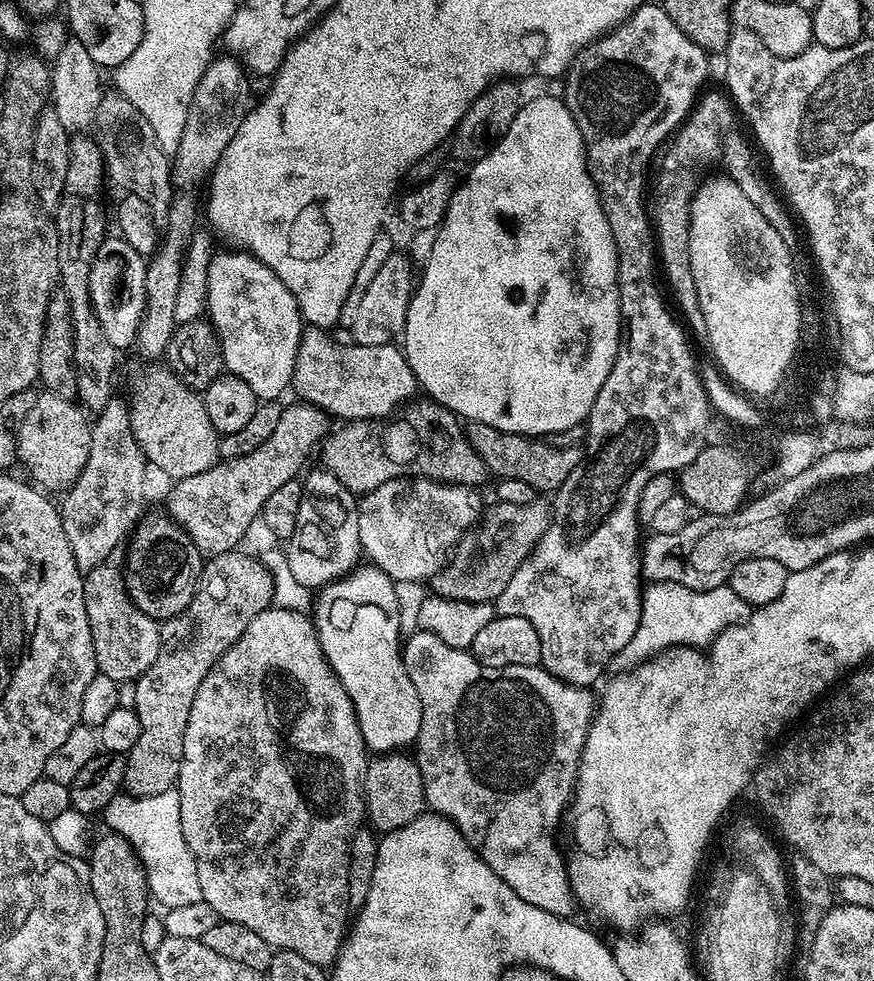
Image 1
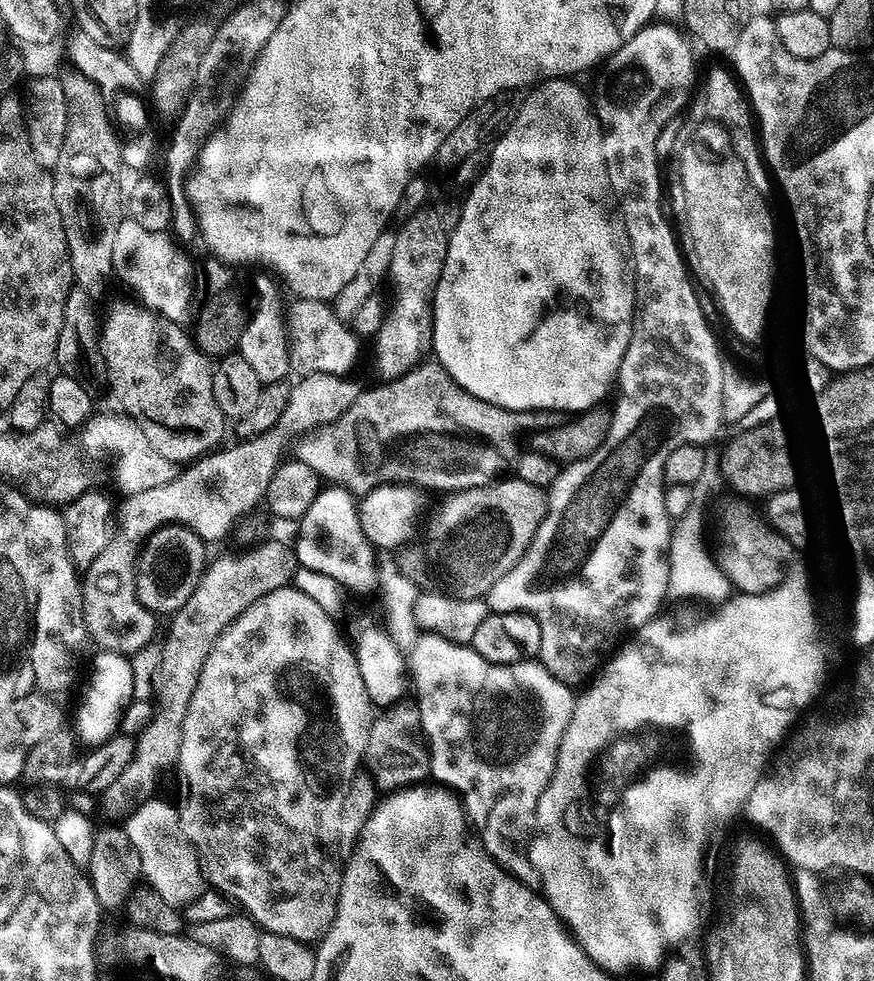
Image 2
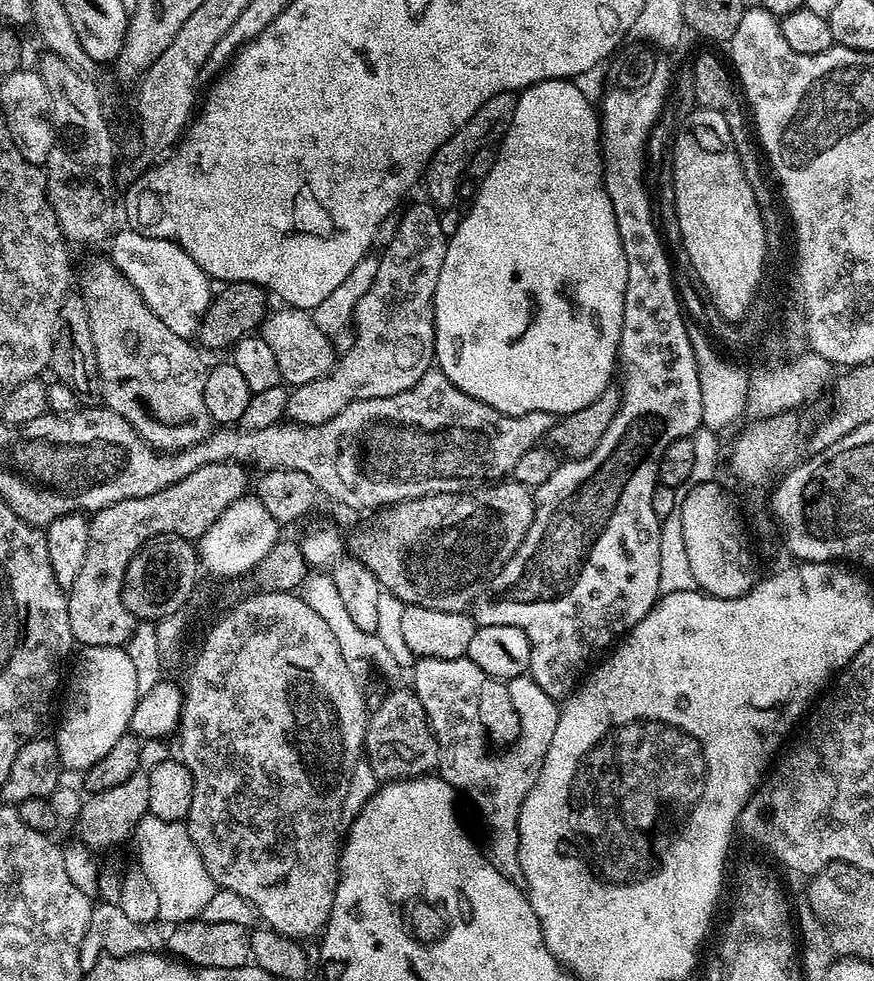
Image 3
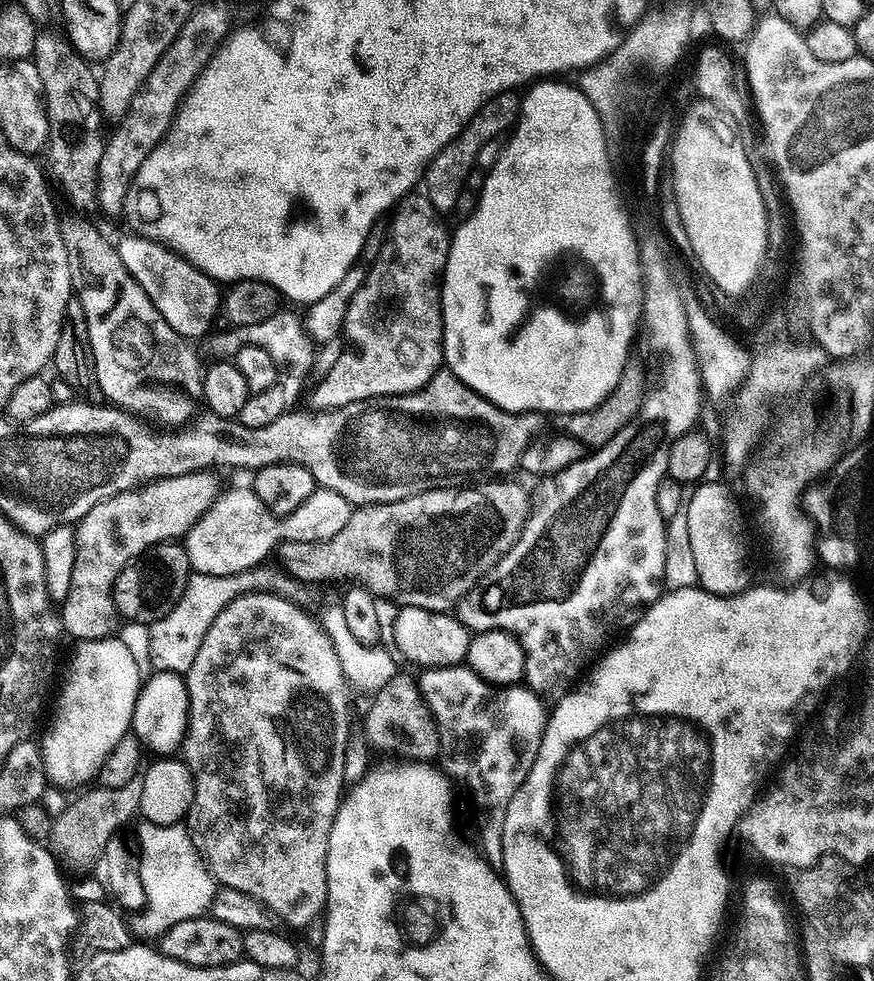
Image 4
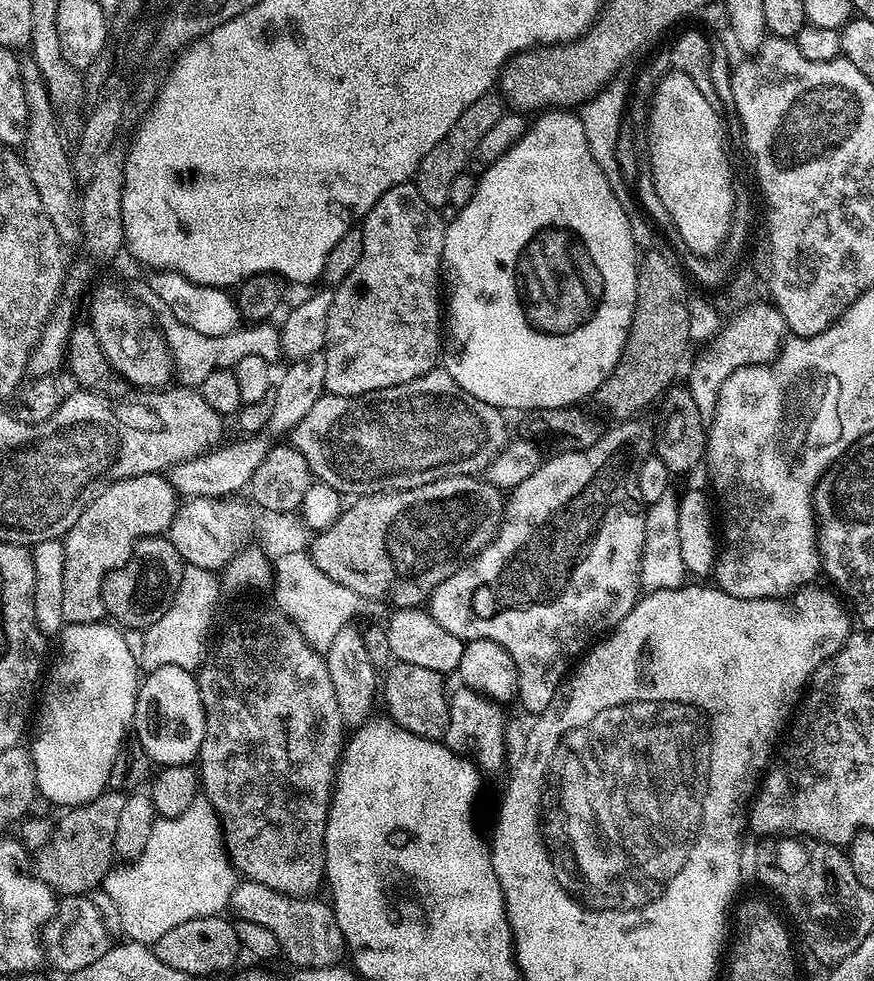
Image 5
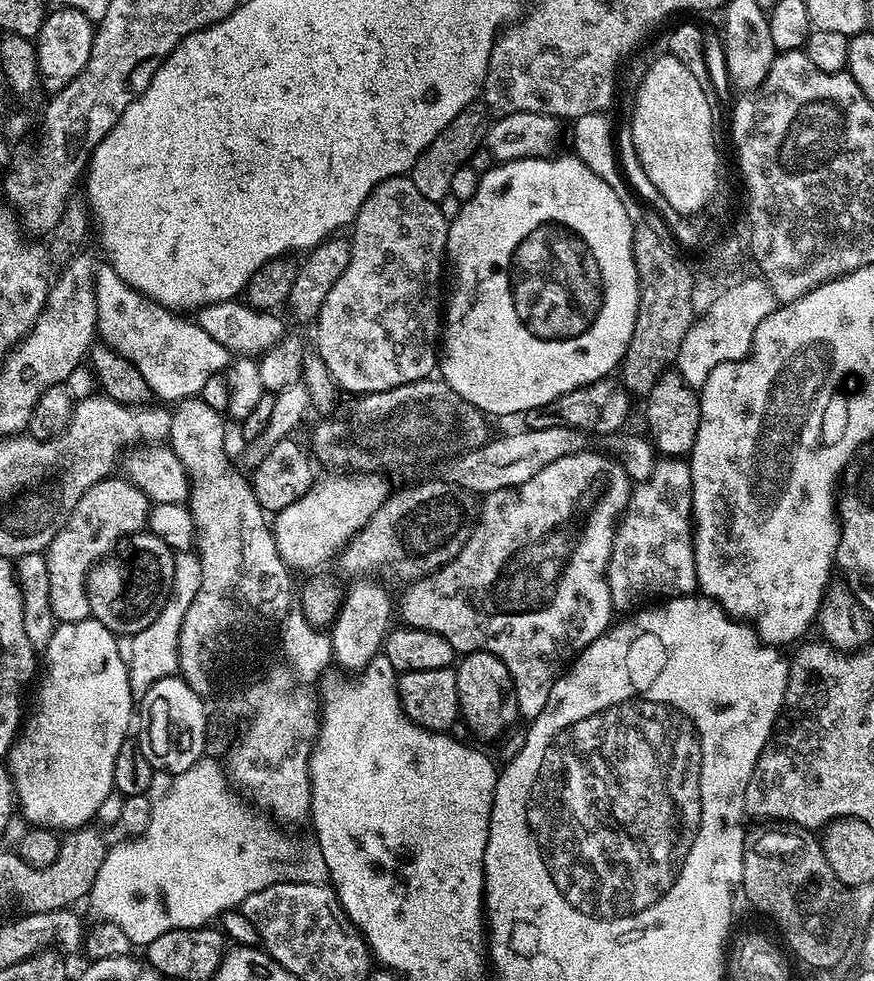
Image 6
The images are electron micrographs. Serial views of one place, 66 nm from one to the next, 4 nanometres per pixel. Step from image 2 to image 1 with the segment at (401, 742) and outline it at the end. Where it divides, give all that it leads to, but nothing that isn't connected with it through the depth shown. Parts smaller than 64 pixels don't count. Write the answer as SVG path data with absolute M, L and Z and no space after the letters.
M403 751L376 754L369 759L364 775L364 806L367 823L372 823L377 833L387 834L418 818L426 808L424 783L420 767L411 755Z

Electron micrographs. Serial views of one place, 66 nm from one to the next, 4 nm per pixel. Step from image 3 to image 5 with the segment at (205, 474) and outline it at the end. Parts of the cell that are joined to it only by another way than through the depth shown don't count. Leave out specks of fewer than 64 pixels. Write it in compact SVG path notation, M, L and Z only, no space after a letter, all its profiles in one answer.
M163 475L135 476L114 482L103 488L82 510L78 522L63 537L65 550L65 573L62 574L62 618L65 624L98 624L105 619L104 579L116 572L128 559L131 561L132 543L147 536L167 533L178 509L178 493Z

